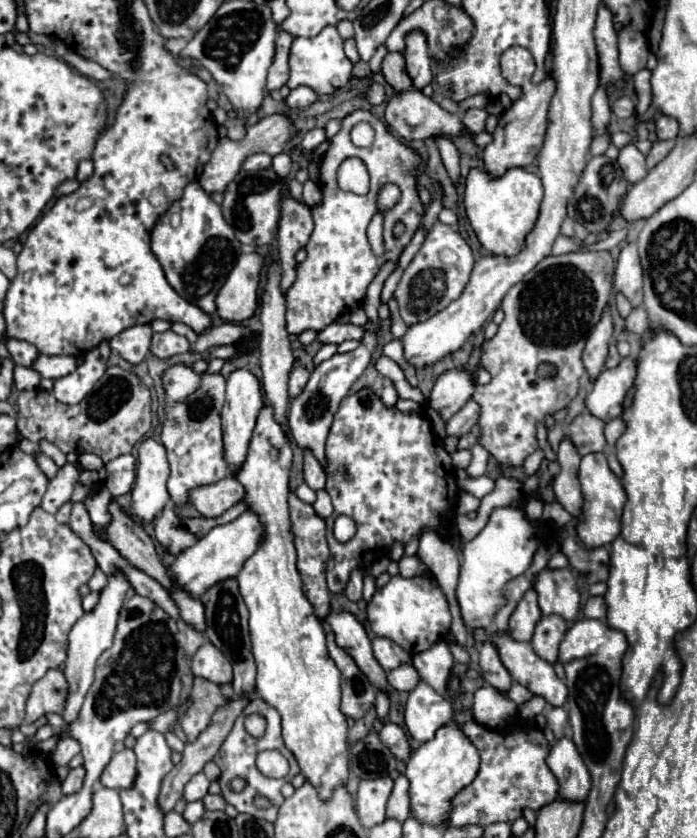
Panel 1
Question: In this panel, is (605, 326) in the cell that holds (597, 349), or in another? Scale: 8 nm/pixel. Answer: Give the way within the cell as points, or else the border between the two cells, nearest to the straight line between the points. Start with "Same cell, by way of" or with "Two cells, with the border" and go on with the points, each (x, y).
Same cell, by way of (600, 338)

